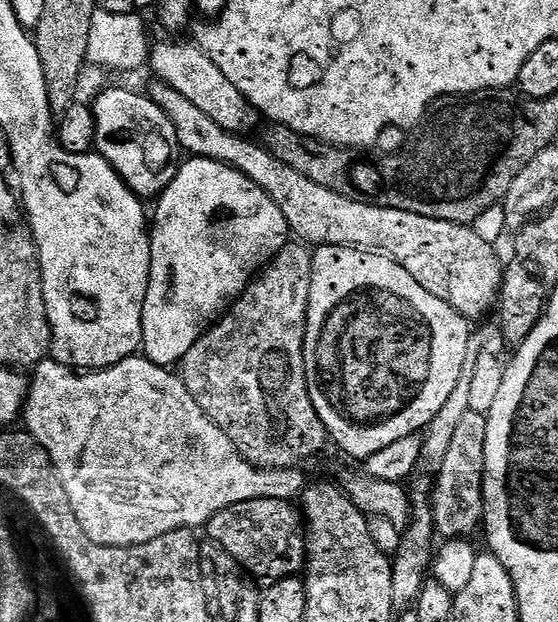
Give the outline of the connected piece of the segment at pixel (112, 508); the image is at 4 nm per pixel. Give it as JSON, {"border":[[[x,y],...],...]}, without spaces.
{"border":[[[146,356],[126,357],[124,361],[108,369],[80,373],[70,369],[67,365],[62,365],[59,361],[46,359],[34,366],[33,373],[35,373],[35,378],[33,376],[30,378],[27,399],[21,414],[22,420],[24,422],[27,420],[26,432],[35,437],[37,443],[41,443],[41,447],[45,447],[49,459],[59,473],[61,483],[65,487],[65,495],[69,495],[69,503],[73,507],[73,515],[77,515],[77,523],[81,523],[81,531],[85,535],[89,535],[89,539],[95,545],[125,547],[126,545],[149,543],[149,539],[157,539],[174,529],[194,530],[195,525],[206,526],[213,515],[217,515],[222,509],[227,509],[237,503],[245,503],[262,497],[294,502],[305,488],[302,468],[256,469],[255,466],[248,463],[237,451],[237,447],[229,439],[229,435],[225,435],[225,431],[221,431],[221,427],[217,427],[217,423],[213,423],[213,419],[209,419],[209,415],[205,415],[205,411],[201,411],[201,407],[195,402],[193,395],[189,395],[182,376],[175,374],[174,377],[171,374],[174,372],[170,368],[155,365],[148,361]]]}

